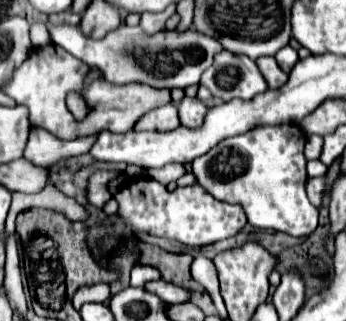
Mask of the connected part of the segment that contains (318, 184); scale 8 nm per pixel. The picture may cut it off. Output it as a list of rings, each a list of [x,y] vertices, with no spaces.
[[[308,178],[306,192],[308,192],[310,202],[320,208],[322,206],[322,198],[324,198],[324,178]]]

